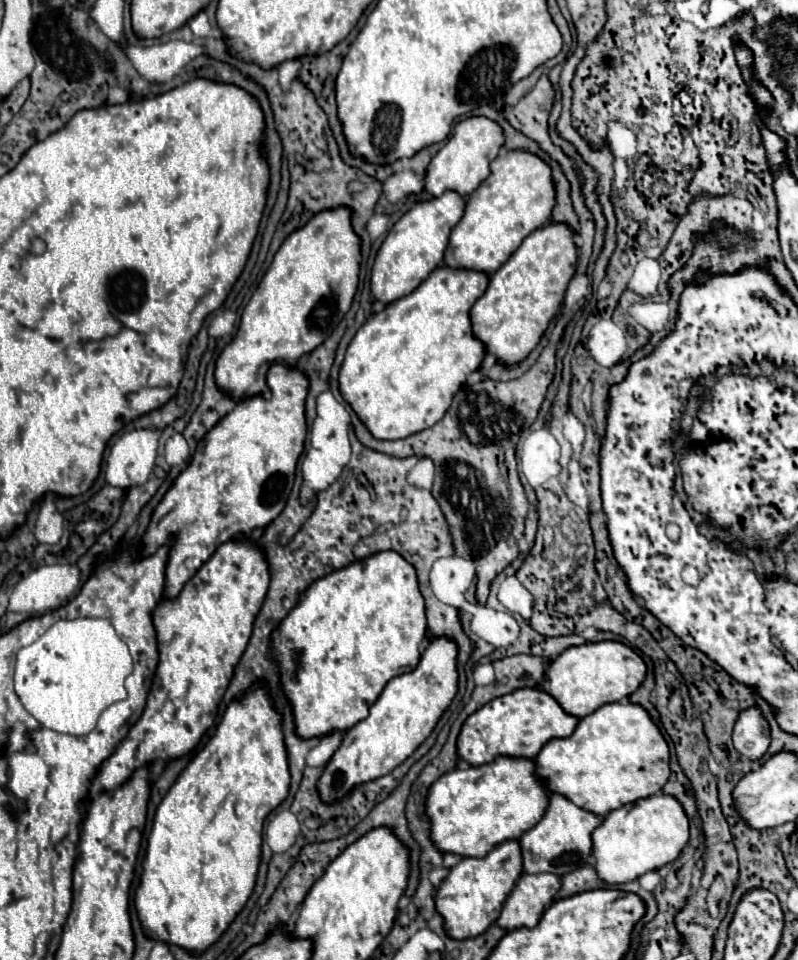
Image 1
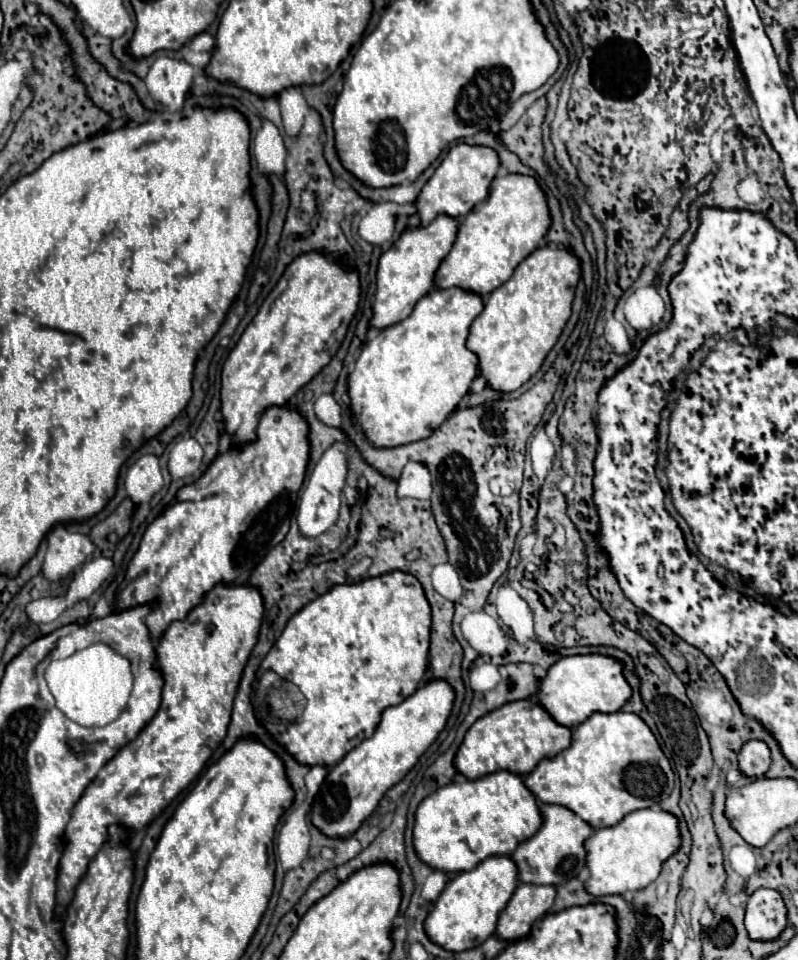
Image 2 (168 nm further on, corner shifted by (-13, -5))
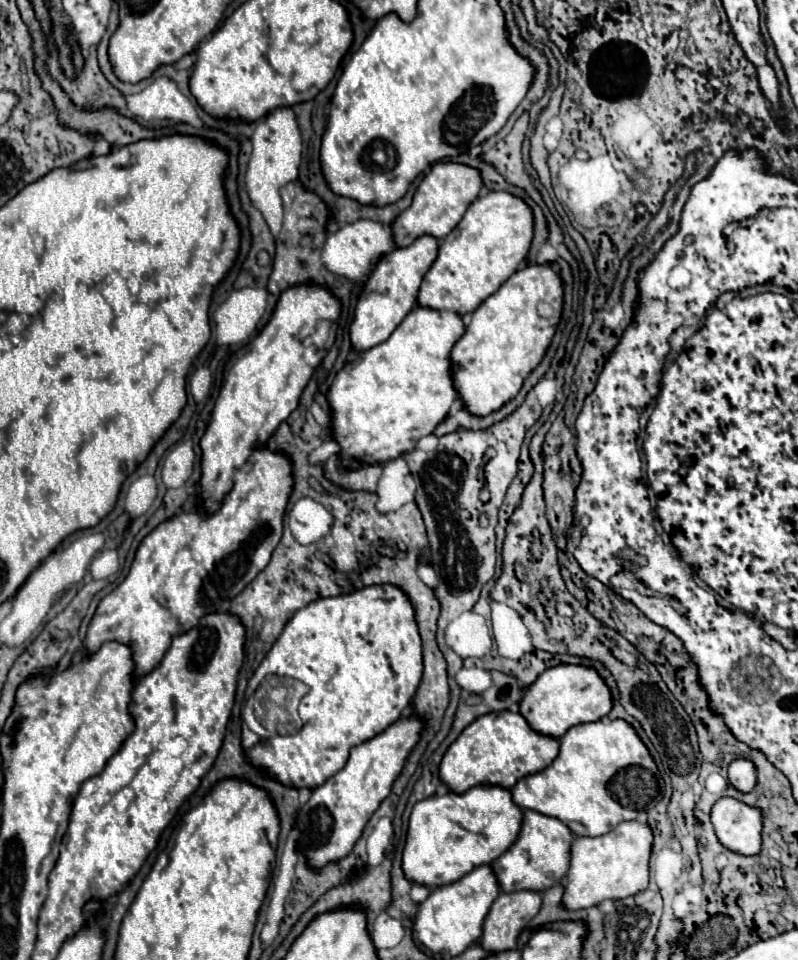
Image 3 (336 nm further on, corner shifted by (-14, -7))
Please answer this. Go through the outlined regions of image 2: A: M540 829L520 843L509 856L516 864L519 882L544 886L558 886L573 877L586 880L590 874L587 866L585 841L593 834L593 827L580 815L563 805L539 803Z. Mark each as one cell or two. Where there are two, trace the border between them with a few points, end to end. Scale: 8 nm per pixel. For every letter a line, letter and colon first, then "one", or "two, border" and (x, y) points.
A: one

